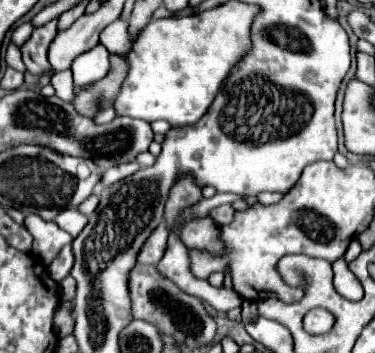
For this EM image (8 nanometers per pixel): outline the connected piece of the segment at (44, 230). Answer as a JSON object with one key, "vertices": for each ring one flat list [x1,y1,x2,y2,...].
{"vertices":[[28,214,24,220,24,226,34,236,32,256,46,266,50,266,50,262,58,256,62,246,72,244,70,234,64,232,62,228,58,228,56,222,48,222,48,220,42,220,40,216]]}

